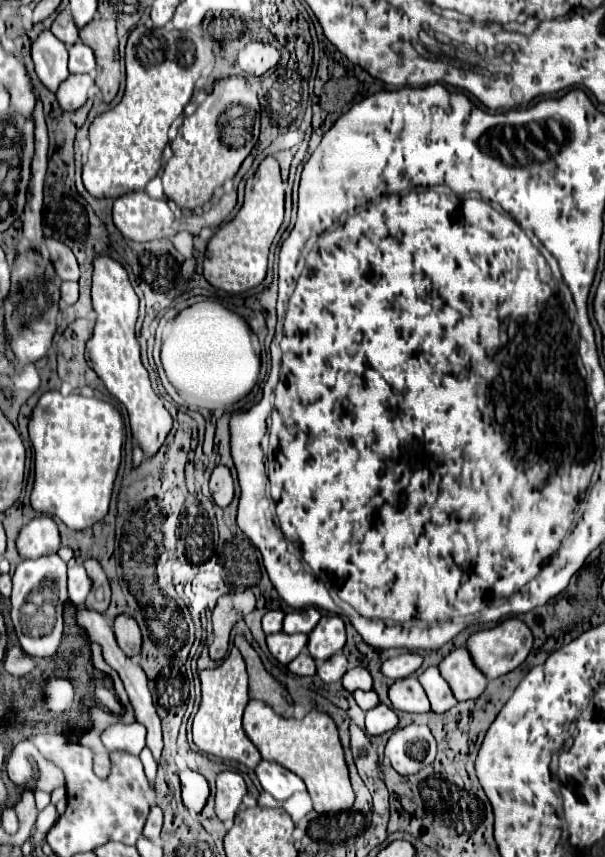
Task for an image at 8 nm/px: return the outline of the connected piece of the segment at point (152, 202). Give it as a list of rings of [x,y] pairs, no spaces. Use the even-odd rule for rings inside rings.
[[[143,190],[129,192],[129,194],[115,200],[115,204],[113,204],[113,222],[125,238],[135,240],[135,242],[149,242],[149,240],[159,240],[159,238],[165,238],[165,236],[175,236],[181,230],[199,234],[201,228],[203,228],[201,216],[185,214],[181,218],[175,218],[175,214],[169,210],[165,200],[149,198],[149,194],[143,192]]]

